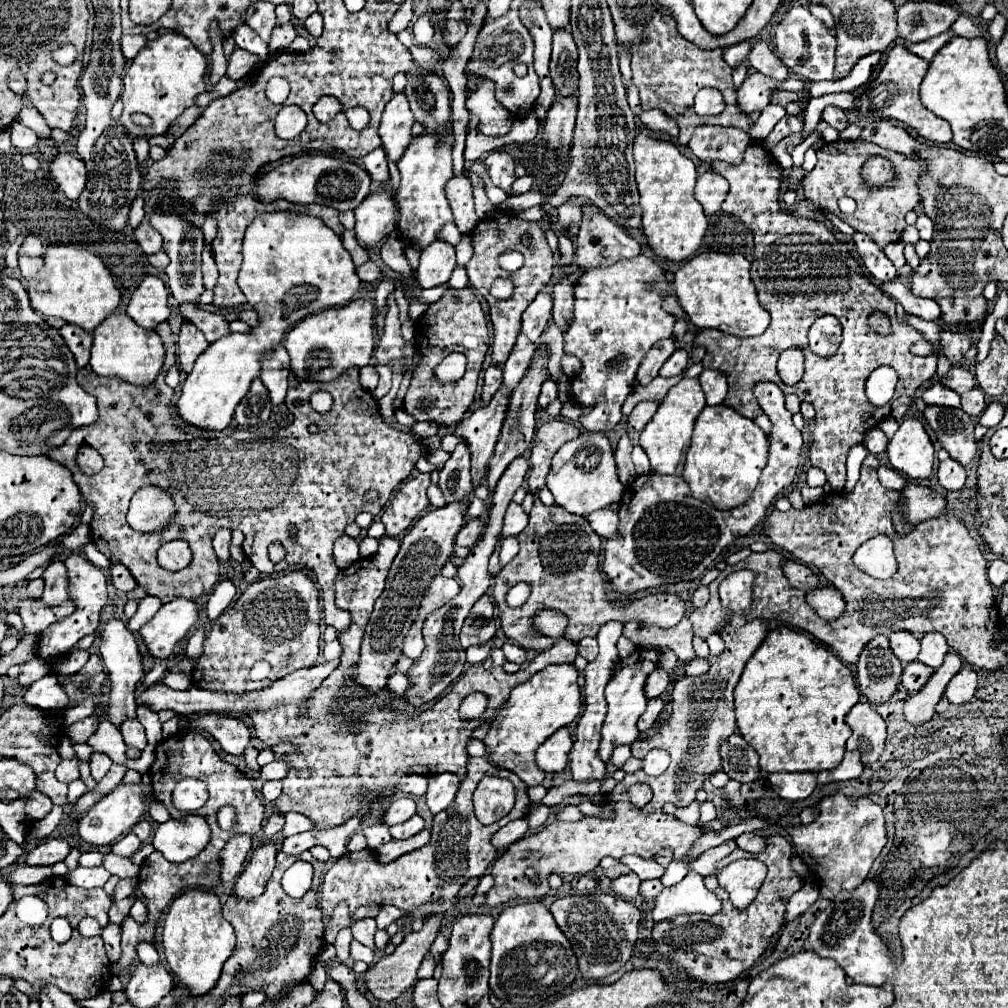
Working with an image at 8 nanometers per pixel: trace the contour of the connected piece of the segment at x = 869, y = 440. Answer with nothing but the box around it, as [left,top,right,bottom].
[864,427,888,453]

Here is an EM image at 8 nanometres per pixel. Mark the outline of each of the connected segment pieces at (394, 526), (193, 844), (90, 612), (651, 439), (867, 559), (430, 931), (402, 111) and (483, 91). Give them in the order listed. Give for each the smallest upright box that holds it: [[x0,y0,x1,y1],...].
[[382,473,430,537],[154,815,210,863],[38,555,108,661],[640,379,706,475],[854,535,896,579],[366,913,440,1001],[380,93,414,161],[466,77,514,135]]

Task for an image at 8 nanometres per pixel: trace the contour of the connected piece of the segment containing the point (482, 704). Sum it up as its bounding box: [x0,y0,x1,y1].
[460,693,488,719]

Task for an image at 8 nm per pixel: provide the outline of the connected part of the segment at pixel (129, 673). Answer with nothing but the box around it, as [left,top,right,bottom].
[100,619,144,727]

